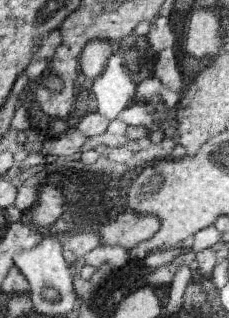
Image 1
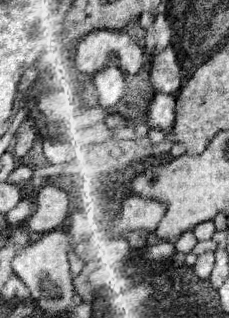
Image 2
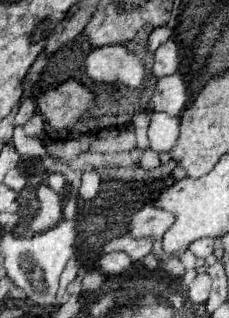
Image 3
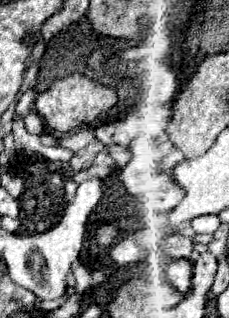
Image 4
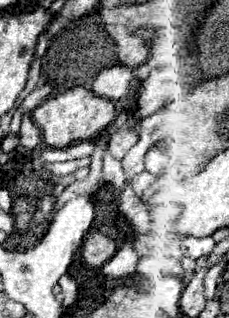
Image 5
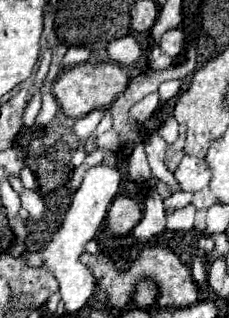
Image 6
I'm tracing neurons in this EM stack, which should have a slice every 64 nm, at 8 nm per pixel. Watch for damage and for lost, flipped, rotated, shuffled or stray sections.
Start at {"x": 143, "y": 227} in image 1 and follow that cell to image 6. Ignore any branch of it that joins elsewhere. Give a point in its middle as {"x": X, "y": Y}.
{"x": 193, "y": 175}

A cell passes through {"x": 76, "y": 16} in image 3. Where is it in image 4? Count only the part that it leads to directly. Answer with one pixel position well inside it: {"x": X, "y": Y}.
{"x": 77, "y": 0}

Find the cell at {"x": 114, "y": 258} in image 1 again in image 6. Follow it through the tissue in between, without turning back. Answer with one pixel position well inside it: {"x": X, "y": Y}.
{"x": 154, "y": 222}

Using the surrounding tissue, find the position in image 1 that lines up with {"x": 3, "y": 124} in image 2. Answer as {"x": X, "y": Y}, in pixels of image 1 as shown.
{"x": 1, "y": 119}

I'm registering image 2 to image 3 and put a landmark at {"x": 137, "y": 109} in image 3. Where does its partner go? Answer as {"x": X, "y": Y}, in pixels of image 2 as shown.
{"x": 131, "y": 93}

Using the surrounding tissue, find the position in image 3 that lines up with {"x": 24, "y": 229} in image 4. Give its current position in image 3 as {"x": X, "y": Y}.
{"x": 22, "y": 228}

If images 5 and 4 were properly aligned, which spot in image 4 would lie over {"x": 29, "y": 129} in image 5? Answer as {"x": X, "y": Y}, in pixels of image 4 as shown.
{"x": 33, "y": 117}

